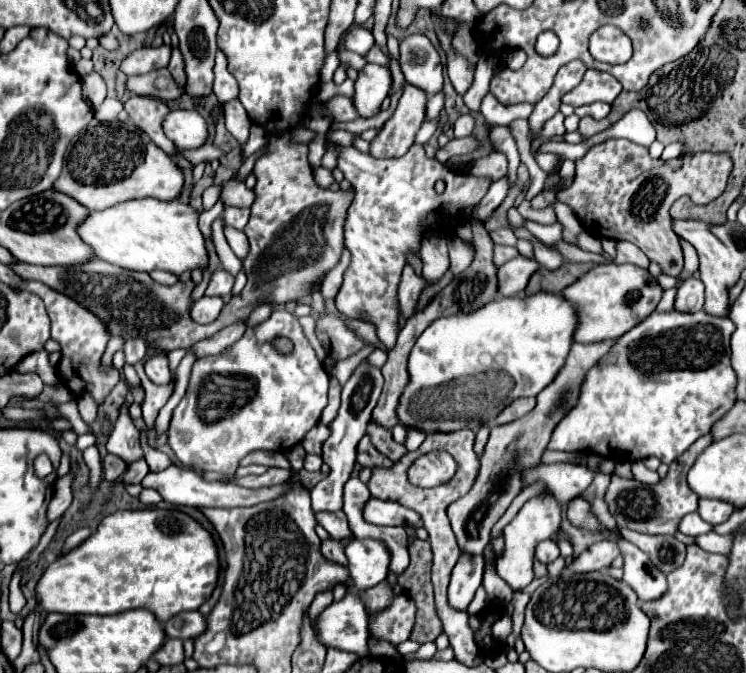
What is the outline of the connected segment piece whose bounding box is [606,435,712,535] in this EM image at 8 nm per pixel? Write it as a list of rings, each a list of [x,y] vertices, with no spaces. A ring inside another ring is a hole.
[[[710,435],[700,437],[696,443],[692,443],[690,449],[686,449],[676,461],[672,461],[668,475],[654,485],[644,485],[636,479],[612,475],[610,487],[606,491],[606,503],[610,507],[610,513],[616,517],[618,527],[628,527],[628,529],[634,529],[640,533],[650,533],[650,535],[676,535],[678,523],[682,521],[682,517],[698,509],[698,497],[688,487],[686,475],[688,475],[692,463],[698,459],[698,455],[710,443],[712,443]]]

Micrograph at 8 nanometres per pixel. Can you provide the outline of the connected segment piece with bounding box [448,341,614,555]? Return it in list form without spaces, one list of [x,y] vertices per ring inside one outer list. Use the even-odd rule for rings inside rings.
[[[600,341],[588,345],[574,343],[566,365],[560,369],[556,379],[536,397],[536,407],[508,425],[496,425],[490,429],[490,439],[480,459],[482,467],[474,487],[468,491],[468,495],[460,497],[460,501],[454,501],[448,507],[448,517],[460,551],[468,555],[480,555],[484,551],[484,547],[490,541],[490,529],[504,515],[512,499],[522,491],[520,469],[540,465],[540,457],[550,441],[552,429],[556,427],[560,417],[564,417],[564,413],[572,409],[572,405],[576,403],[576,395],[586,371],[598,363],[598,359],[612,347],[612,343],[614,341]]]

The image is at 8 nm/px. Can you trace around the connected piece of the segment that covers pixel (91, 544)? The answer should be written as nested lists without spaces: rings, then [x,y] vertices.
[[[140,509],[116,511],[102,519],[96,533],[90,535],[80,547],[56,559],[36,585],[40,607],[48,613],[90,613],[90,615],[116,615],[130,609],[148,609],[158,621],[166,623],[182,611],[196,611],[206,603],[218,585],[220,559],[218,547],[212,537],[194,517],[178,509]]]

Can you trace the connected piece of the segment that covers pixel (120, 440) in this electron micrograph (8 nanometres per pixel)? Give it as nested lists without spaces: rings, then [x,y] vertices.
[[[124,401],[124,405],[120,407],[120,415],[114,423],[114,431],[110,433],[110,439],[106,443],[106,449],[110,453],[122,457],[126,463],[132,463],[142,457],[142,449],[140,449],[140,441],[138,441],[140,431],[136,429],[134,421],[130,419],[128,409],[130,409],[130,403]]]

